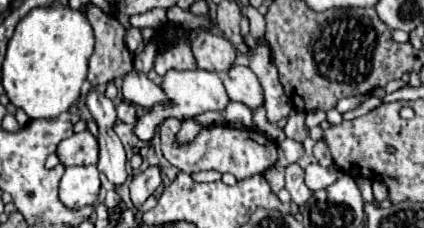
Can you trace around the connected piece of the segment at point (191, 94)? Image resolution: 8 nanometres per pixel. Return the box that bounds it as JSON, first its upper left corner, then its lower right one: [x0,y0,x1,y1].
[136,70,230,142]

